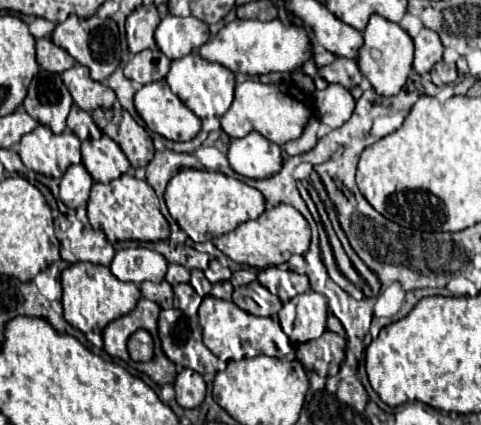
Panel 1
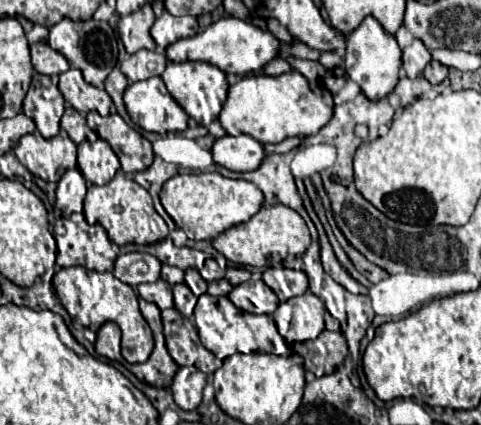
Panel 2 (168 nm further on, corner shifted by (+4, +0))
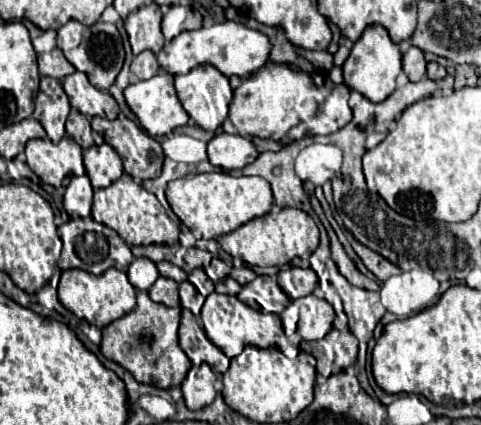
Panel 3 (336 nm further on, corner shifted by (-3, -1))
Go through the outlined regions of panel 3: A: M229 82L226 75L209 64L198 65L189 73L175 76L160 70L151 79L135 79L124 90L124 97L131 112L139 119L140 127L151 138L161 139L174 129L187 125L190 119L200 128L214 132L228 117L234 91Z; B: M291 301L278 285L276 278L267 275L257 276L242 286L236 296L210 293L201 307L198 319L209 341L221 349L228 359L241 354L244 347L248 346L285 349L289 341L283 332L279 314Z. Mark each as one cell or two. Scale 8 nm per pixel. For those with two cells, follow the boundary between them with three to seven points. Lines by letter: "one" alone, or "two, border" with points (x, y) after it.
A: two, border (174, 76), (173, 85), (178, 101), (190, 118)
B: two, border (235, 296), (245, 304), (261, 312), (272, 312), (278, 315)

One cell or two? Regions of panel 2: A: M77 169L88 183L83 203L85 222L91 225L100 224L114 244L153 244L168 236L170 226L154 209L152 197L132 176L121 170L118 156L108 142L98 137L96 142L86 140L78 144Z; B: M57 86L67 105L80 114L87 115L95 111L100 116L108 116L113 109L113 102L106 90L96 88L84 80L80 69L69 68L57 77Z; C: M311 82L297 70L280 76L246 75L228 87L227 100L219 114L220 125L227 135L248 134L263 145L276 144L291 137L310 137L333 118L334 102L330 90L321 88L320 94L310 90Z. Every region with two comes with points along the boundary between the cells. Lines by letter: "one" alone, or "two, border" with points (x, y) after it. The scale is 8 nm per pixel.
A: two, border (120, 168), (102, 185), (88, 185)
B: one
C: one

